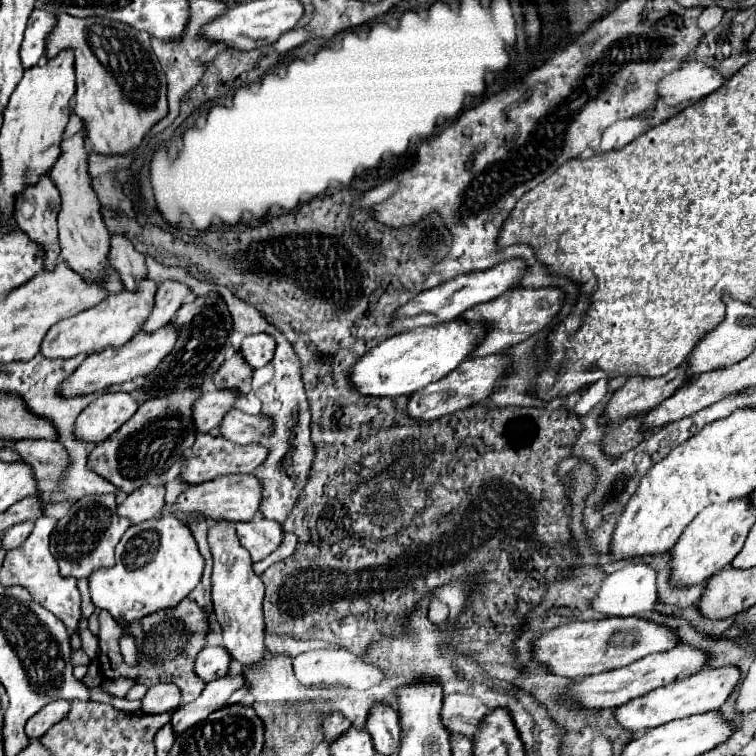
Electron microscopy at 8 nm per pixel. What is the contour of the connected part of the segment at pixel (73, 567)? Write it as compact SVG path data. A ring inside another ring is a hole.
M115 494L83 496L69 508L69 512L57 522L55 530L51 532L51 554L57 558L61 574L87 578L99 568L113 566L113 550L129 526L131 522L117 514Z

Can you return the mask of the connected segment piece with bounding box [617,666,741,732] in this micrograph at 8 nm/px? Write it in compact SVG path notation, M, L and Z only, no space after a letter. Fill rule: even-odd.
M721 666L721 668L705 668L689 678L675 680L667 686L655 688L649 694L643 694L623 706L617 708L617 722L631 730L645 730L645 728L657 728L661 724L667 724L677 718L685 718L691 714L703 714L709 710L719 710L733 694L737 682L741 680L741 670L737 666Z

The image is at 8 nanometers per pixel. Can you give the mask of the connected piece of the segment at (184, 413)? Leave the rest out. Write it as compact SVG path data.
M185 388L181 392L169 392L167 396L149 398L139 406L129 422L125 422L117 432L91 450L91 468L127 494L147 482L155 484L157 476L165 474L193 446L197 438L193 402L199 396L201 388Z

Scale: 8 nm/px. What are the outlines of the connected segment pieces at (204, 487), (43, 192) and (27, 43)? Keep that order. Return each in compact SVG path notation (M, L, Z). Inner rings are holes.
M231 474L215 478L211 482L187 486L187 490L175 502L175 516L189 524L191 518L225 518L231 522L247 522L259 514L263 498L263 482L255 474Z
M41 176L33 186L25 186L15 198L15 222L17 228L27 232L31 240L39 242L47 250L45 268L51 270L57 264L59 242L57 242L57 212L59 212L59 190L47 176ZM19 202L29 202L33 206L31 216L19 212Z
M35 8L31 12L27 30L25 30L25 38L23 38L23 46L19 52L23 68L35 66L45 56L47 38L51 36L55 22L57 22L57 16L47 8Z

